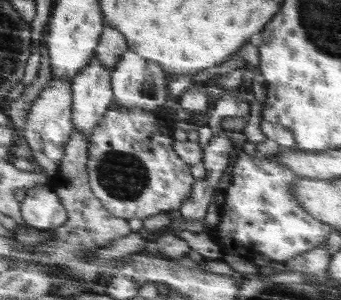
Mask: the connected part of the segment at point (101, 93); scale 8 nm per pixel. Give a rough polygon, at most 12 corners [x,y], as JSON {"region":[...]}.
{"region":[[94,53],[72,79],[73,128],[87,138],[113,104]]}

